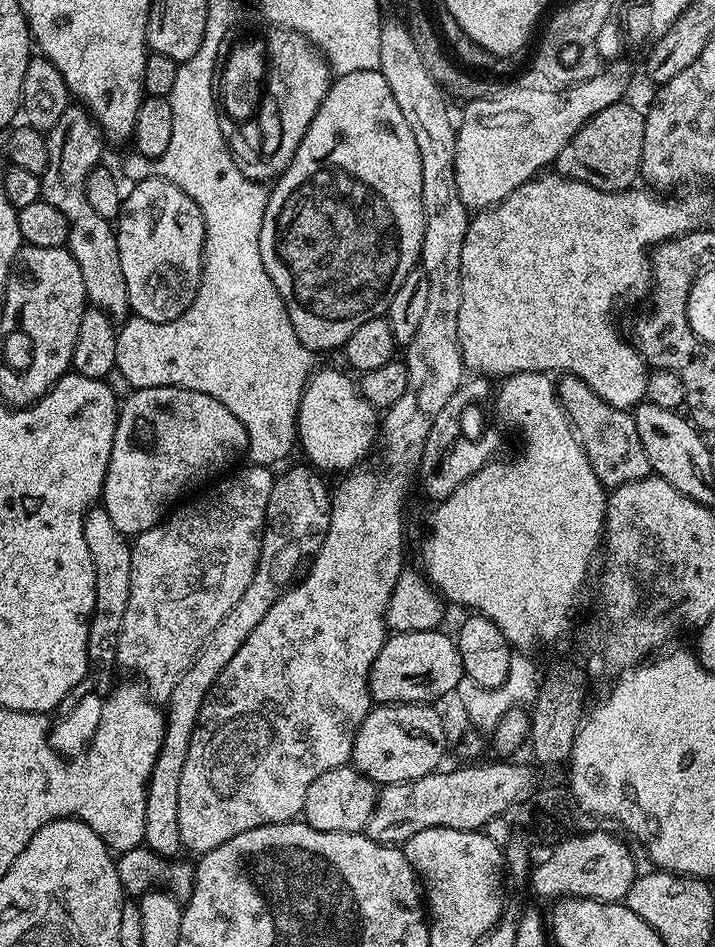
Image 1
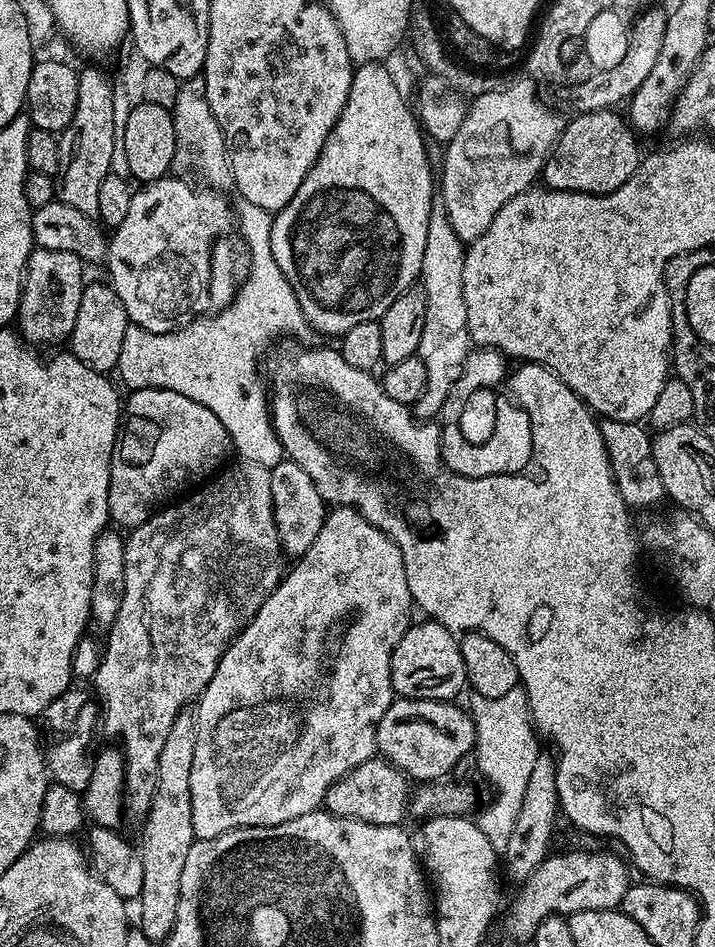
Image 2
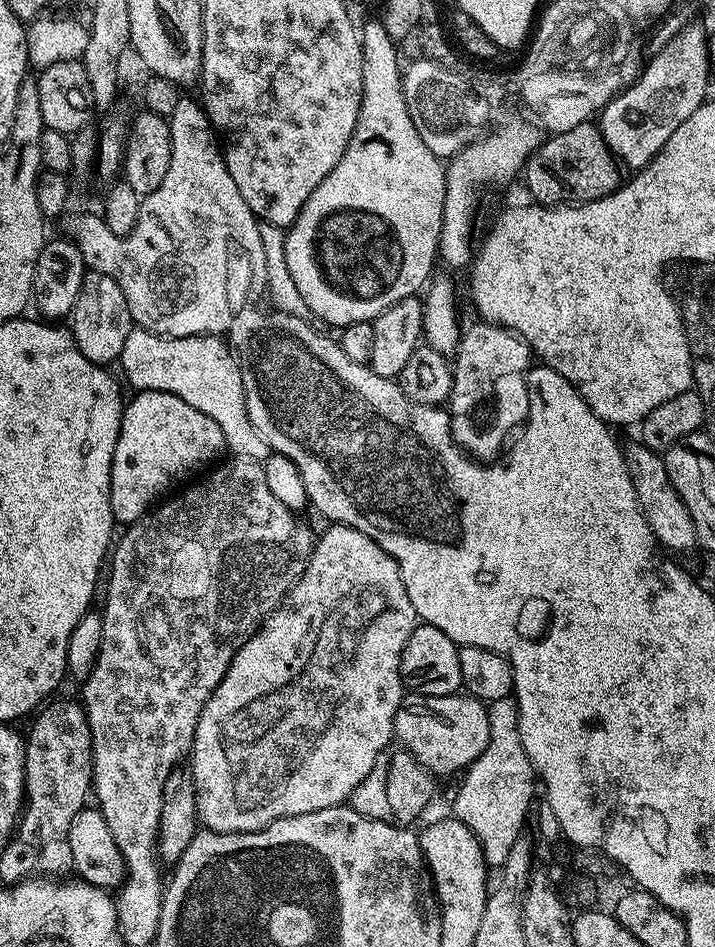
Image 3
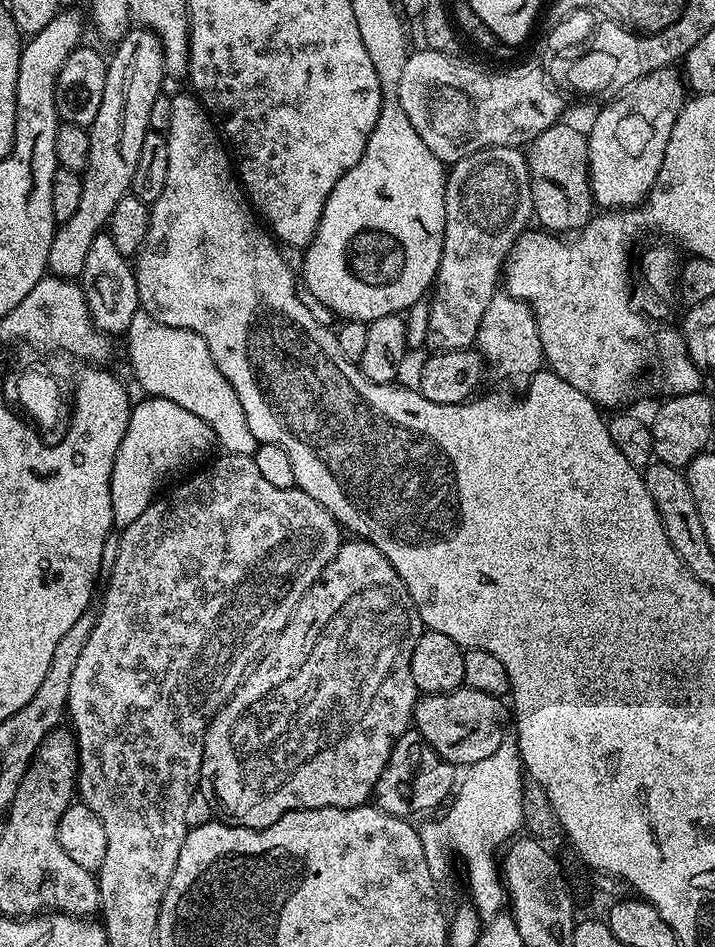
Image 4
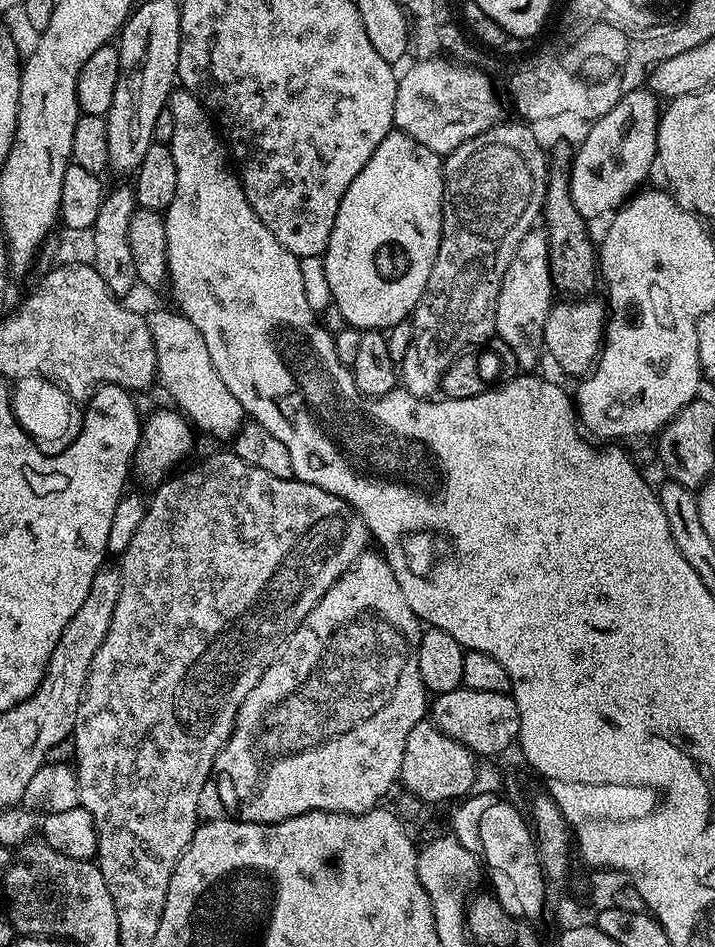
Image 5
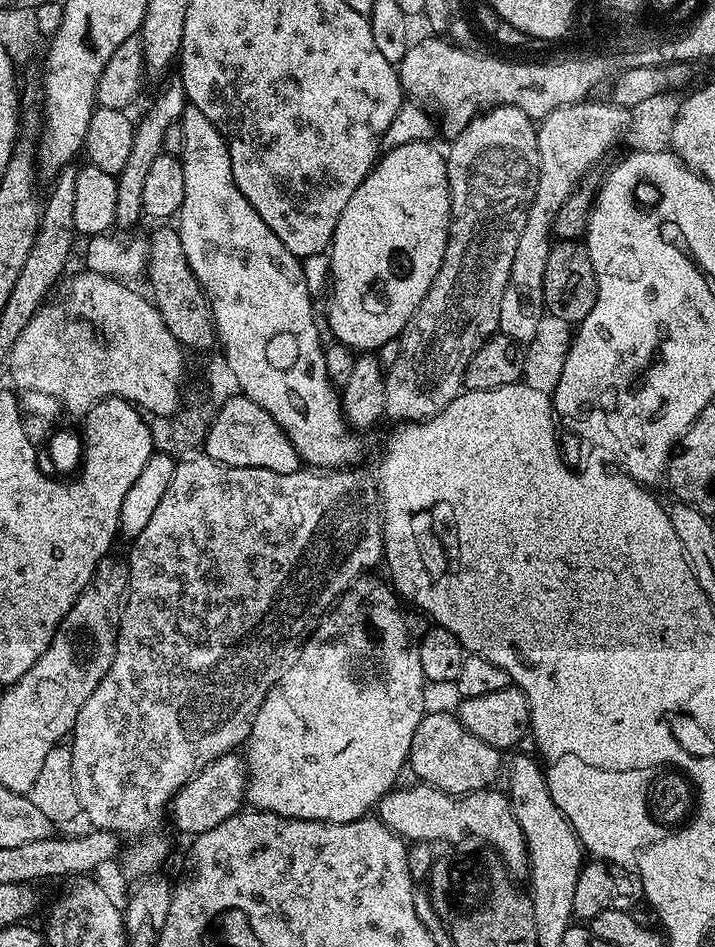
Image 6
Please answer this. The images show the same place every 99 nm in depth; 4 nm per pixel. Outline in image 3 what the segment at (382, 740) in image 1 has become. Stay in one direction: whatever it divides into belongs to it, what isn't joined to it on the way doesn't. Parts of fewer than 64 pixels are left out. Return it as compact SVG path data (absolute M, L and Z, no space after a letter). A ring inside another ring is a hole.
M408 694L396 715L394 736L422 767L437 777L448 776L451 772L460 774L486 750L490 742L490 718L485 702L471 694Z

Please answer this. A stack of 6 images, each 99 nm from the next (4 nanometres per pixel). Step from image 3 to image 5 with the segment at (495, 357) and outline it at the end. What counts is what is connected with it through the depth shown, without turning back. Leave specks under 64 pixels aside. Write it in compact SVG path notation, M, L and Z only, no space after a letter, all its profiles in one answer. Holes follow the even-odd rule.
M533 226L529 232L522 234L522 242L518 242L518 250L514 250L514 258L510 258L510 266L506 266L506 274L498 290L495 335L503 344L510 346L510 350L514 350L517 365L524 370L535 369L532 367L546 352L546 318L554 303L548 254L548 229Z

